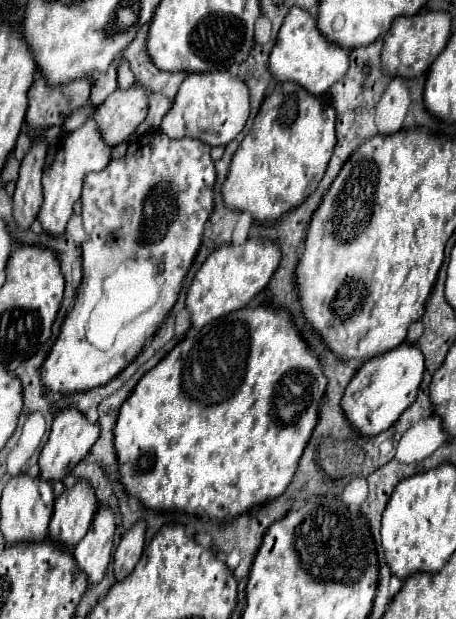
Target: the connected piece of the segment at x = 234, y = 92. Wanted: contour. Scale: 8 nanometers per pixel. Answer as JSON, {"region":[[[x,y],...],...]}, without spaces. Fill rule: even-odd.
{"region":[[[190,73],[180,85],[176,99],[162,119],[160,131],[170,139],[198,139],[210,147],[226,147],[246,125],[250,113],[248,87],[242,79],[222,73]]]}

